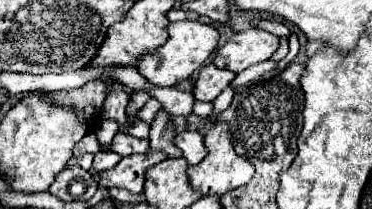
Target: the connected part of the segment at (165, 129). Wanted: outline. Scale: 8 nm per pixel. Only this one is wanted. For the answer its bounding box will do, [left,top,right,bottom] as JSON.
[148,108,182,158]

